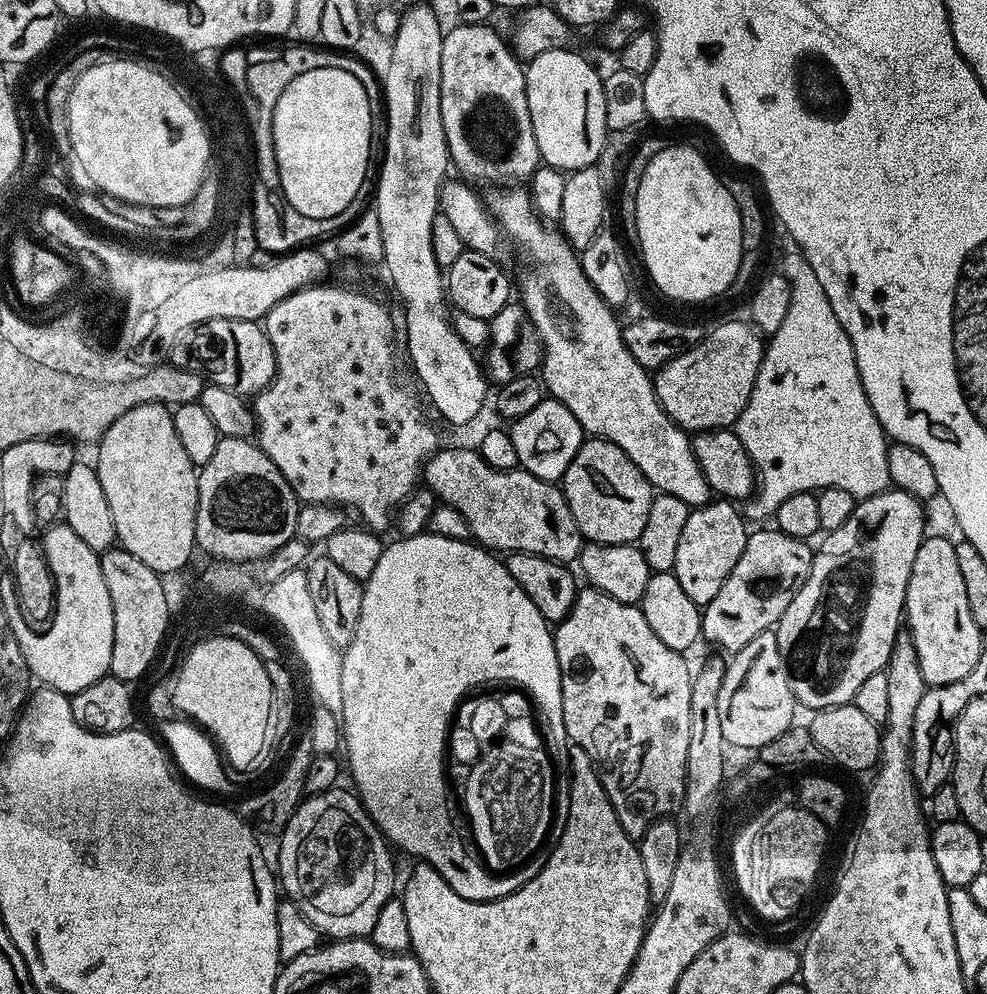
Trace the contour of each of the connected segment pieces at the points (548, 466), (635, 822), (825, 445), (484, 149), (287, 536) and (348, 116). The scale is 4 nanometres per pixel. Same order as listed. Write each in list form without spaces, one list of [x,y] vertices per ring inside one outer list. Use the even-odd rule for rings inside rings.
[[[547,397],[538,406],[511,423],[509,433],[517,451],[519,467],[543,480],[559,481],[584,441],[581,424],[560,402]]]
[[[584,586],[576,593],[574,606],[567,612],[563,620],[555,625],[554,650],[560,667],[560,681],[562,682],[562,718],[568,731],[568,739],[571,743],[582,746],[586,754],[595,763],[596,773],[600,775],[602,786],[618,814],[618,822],[622,830],[633,838],[639,838],[646,829],[661,818],[673,815],[672,811],[679,809],[684,802],[684,787],[686,786],[686,749],[690,746],[690,690],[692,689],[693,673],[688,672],[688,664],[685,657],[668,648],[654,630],[650,630],[650,622],[642,614],[642,610],[635,604],[618,602],[618,598],[610,598],[602,590],[591,586]]]
[[[792,250],[792,253],[785,258],[782,275],[790,282],[790,290],[792,291],[790,310],[786,310],[786,319],[783,320],[782,326],[778,326],[776,333],[767,341],[762,366],[758,370],[758,378],[754,382],[754,390],[750,390],[750,402],[746,402],[746,410],[742,410],[742,414],[736,419],[734,425],[735,434],[742,442],[748,457],[752,459],[752,467],[758,477],[754,498],[749,499],[742,508],[743,515],[749,521],[764,520],[767,516],[768,519],[775,517],[778,506],[782,506],[782,502],[786,502],[786,498],[791,498],[794,494],[817,493],[821,488],[837,488],[848,491],[859,502],[889,491],[892,482],[890,466],[886,466],[886,454],[890,441],[884,435],[882,426],[866,398],[866,390],[862,386],[862,378],[858,374],[858,366],[856,365],[856,351],[852,348],[852,343],[842,326],[842,322],[838,322],[838,314],[834,314],[834,306],[830,306],[830,296],[826,294],[826,290],[822,290],[822,282],[818,282],[818,274],[814,274],[810,262],[799,250]]]
[[[457,23],[456,28],[444,32],[442,42],[442,78],[440,79],[440,113],[442,126],[448,143],[448,159],[453,169],[457,168],[459,175],[473,185],[488,184],[487,186],[520,186],[532,179],[542,161],[538,150],[538,138],[534,138],[534,126],[530,122],[530,106],[526,102],[526,82],[524,81],[525,65],[521,63],[515,52],[512,51],[509,41],[504,40],[488,24]]]
[[[222,438],[210,462],[198,472],[196,543],[199,551],[236,566],[259,562],[295,537],[300,506],[294,490],[259,444],[251,439]]]
[[[315,68],[314,70],[306,70],[306,74],[298,74],[294,78],[294,82],[290,82],[290,86],[286,86],[286,90],[282,90],[282,94],[278,98],[276,104],[271,105],[270,119],[272,122],[272,133],[274,134],[274,158],[278,162],[278,178],[280,179],[279,191],[283,195],[283,199],[290,206],[298,210],[309,218],[331,218],[334,215],[341,214],[347,207],[357,203],[356,195],[360,192],[360,187],[364,184],[364,179],[370,175],[368,167],[368,159],[370,158],[370,134],[372,133],[372,115],[370,114],[370,106],[366,99],[366,90],[362,90],[362,82],[358,82],[358,78],[354,78],[354,74],[346,74],[346,70],[341,68]]]

